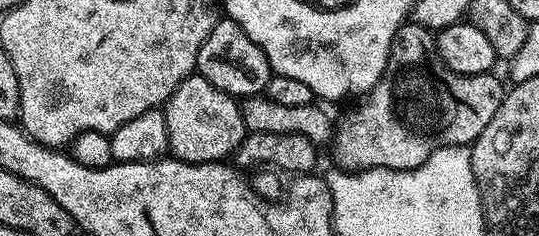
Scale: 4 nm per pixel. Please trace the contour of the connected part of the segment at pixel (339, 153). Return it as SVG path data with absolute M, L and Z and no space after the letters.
M409 20L398 28L390 44L390 77L385 76L374 89L363 95L362 101L334 126L330 143L332 158L341 170L417 170L429 156L443 146L471 147L476 137L490 124L498 104L506 93L495 73L456 74L441 60L436 50L436 34L422 24Z

